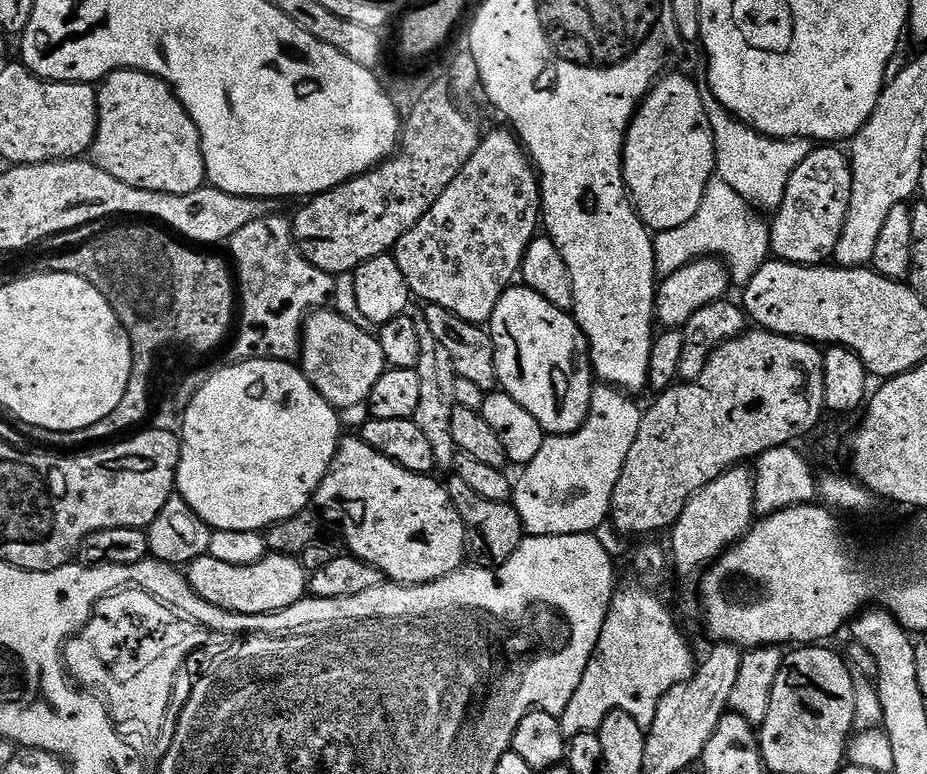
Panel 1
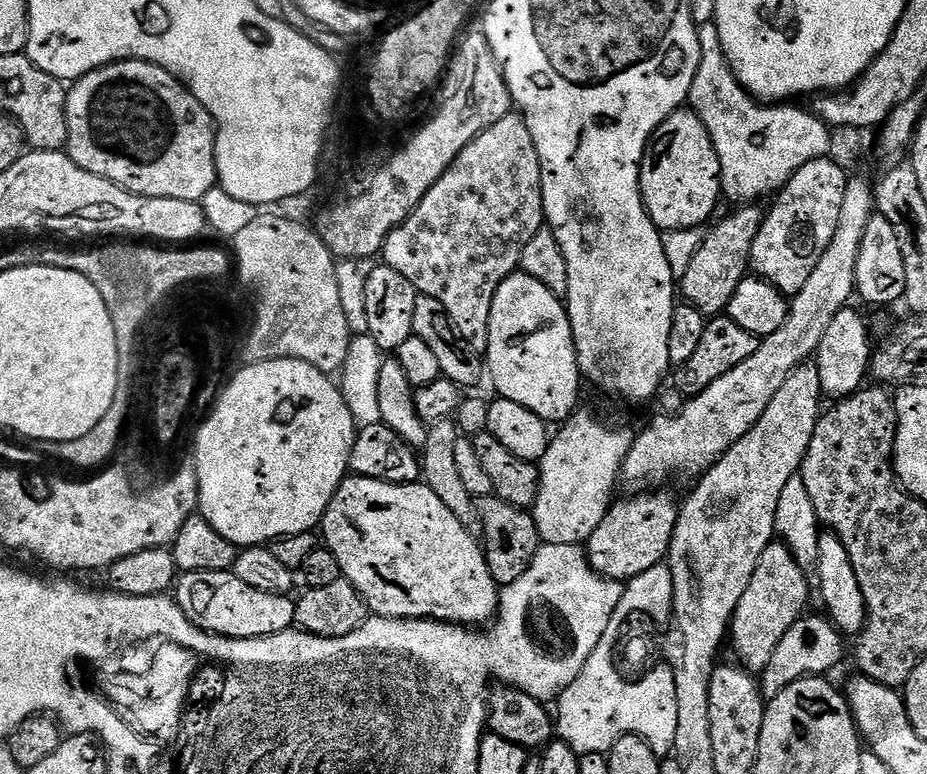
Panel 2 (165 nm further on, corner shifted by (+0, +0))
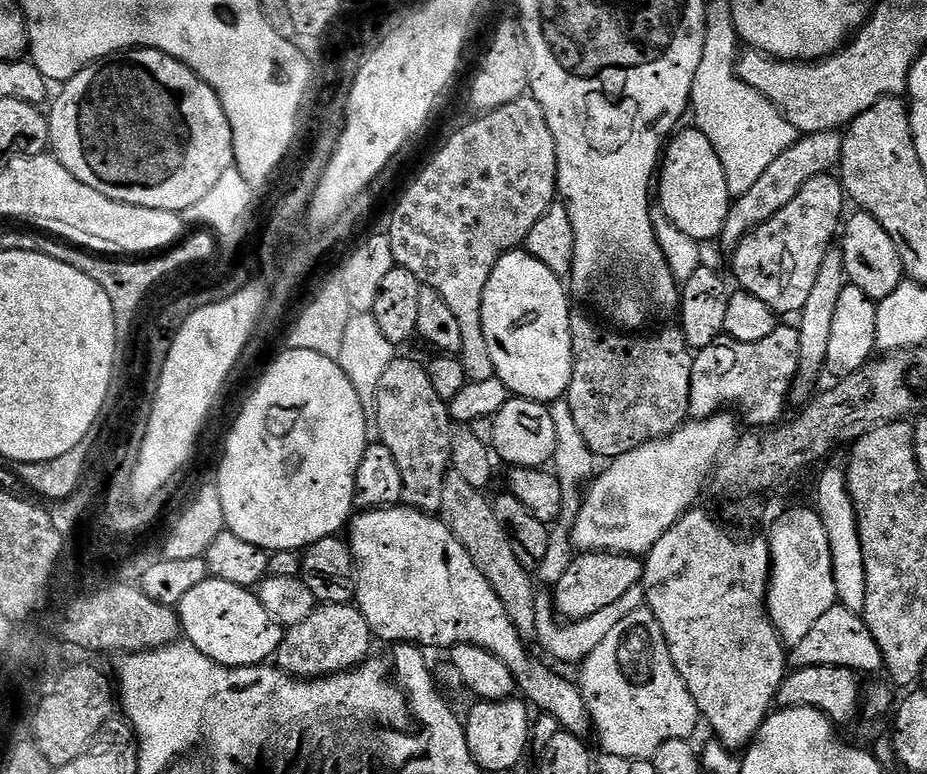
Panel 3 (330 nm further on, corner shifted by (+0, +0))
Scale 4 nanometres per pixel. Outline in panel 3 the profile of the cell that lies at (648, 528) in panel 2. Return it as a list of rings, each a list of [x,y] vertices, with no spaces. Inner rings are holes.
[[[585,552],[573,555],[570,564],[559,574],[554,608],[565,621],[588,620],[598,610],[606,610],[610,602],[618,602],[626,590],[637,587],[644,578],[644,560],[634,556]]]

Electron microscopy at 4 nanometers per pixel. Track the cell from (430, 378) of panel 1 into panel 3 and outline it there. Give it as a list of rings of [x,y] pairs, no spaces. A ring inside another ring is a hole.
[[[450,471],[442,488],[442,506],[440,512],[448,529],[466,546],[470,558],[474,558],[474,566],[482,570],[482,574],[494,586],[498,598],[506,606],[510,614],[510,622],[525,638],[536,635],[536,598],[538,589],[532,585],[533,573],[518,562],[518,554],[514,554],[514,546],[508,537],[506,526],[498,522],[498,514],[494,514],[492,500],[481,489],[471,486],[466,478],[457,472]]]

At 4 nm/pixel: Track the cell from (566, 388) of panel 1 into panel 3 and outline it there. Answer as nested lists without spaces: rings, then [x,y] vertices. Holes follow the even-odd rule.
[[[526,250],[507,252],[494,266],[494,274],[490,274],[490,282],[486,282],[486,290],[482,294],[482,330],[486,334],[486,346],[490,346],[490,358],[494,358],[494,370],[513,397],[525,396],[527,400],[539,400],[541,402],[553,402],[561,399],[567,393],[572,381],[572,318],[573,309],[568,309],[568,296],[566,284],[561,277],[554,274],[554,270],[549,270],[547,266],[542,266],[538,258],[534,258]]]

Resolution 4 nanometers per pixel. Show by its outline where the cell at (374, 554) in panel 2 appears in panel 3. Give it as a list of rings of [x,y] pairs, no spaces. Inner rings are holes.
[[[397,506],[395,508],[370,508],[361,511],[359,514],[353,515],[350,523],[346,528],[346,539],[348,545],[352,547],[352,553],[356,559],[356,598],[355,603],[360,609],[360,613],[366,618],[366,622],[372,628],[372,635],[377,641],[385,640],[389,646],[397,644],[414,644],[421,649],[428,648],[444,648],[450,650],[459,644],[469,644],[470,646],[482,646],[486,650],[490,650],[490,654],[494,654],[494,658],[499,658],[501,662],[506,662],[506,666],[514,674],[517,689],[522,693],[523,699],[527,701],[533,709],[539,710],[545,716],[553,716],[558,718],[561,729],[575,736],[587,737],[587,732],[593,731],[592,715],[586,706],[584,696],[580,692],[579,687],[575,683],[572,684],[568,680],[563,680],[558,673],[552,668],[547,668],[540,660],[531,660],[528,657],[528,648],[525,637],[514,626],[514,622],[510,622],[510,614],[506,612],[506,606],[502,604],[502,598],[498,598],[498,594],[494,592],[494,586],[490,586],[490,582],[482,574],[482,570],[478,570],[478,566],[474,566],[474,558],[470,558],[470,554],[466,550],[466,546],[462,546],[462,542],[458,542],[458,538],[448,529],[447,524],[439,515],[420,512],[416,508],[407,506]]]

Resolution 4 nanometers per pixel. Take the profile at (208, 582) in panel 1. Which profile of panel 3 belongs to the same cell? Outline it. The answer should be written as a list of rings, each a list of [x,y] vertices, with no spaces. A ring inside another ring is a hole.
[[[215,578],[201,582],[194,586],[194,590],[188,591],[178,611],[187,643],[202,650],[206,658],[223,668],[254,668],[257,664],[271,661],[285,633],[285,629],[274,622],[270,614],[266,614],[266,606],[262,606],[255,591]]]

